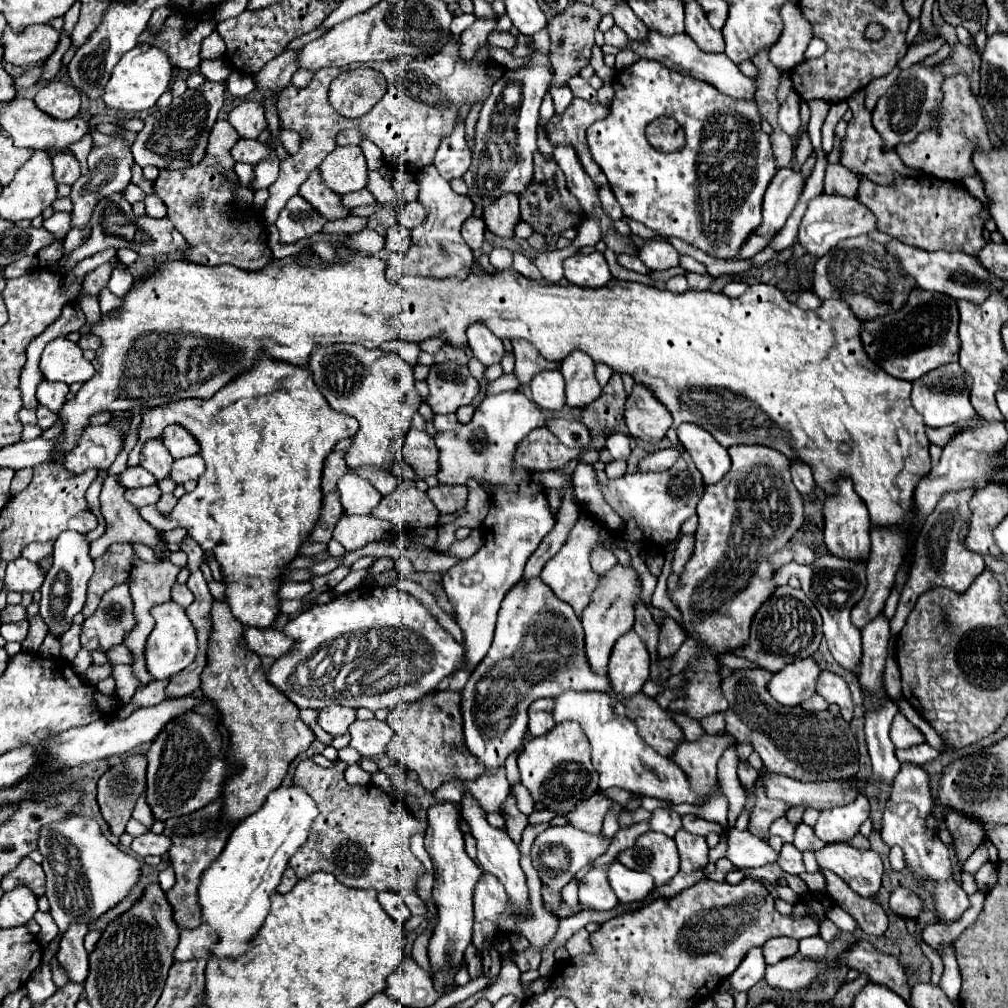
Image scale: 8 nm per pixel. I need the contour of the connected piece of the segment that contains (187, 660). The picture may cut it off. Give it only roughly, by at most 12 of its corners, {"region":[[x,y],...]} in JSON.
{"region":[[175,601],[153,607],[147,669],[169,679],[193,663],[197,633]]}

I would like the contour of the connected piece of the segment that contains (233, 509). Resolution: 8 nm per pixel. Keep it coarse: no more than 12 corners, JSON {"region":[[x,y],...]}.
{"region":[[255,367],[147,409],[207,469],[159,531],[215,553],[231,613],[269,627],[281,567],[321,511],[323,461],[359,423],[307,367]]}

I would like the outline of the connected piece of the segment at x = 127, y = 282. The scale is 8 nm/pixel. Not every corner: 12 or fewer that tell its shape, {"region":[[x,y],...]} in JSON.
{"region":[[117,258],[111,261],[107,288],[114,295],[124,297],[133,286],[128,267]]}

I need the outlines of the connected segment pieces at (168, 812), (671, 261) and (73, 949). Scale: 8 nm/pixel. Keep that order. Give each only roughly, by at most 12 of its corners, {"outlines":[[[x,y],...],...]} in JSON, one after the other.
{"outlines":[[[187,713],[147,753],[153,817],[189,815],[227,775],[217,719]],[[665,239],[645,241],[639,259],[651,271],[679,265]],[[71,923],[57,961],[69,979],[83,983],[89,969],[83,937],[87,925]]]}

